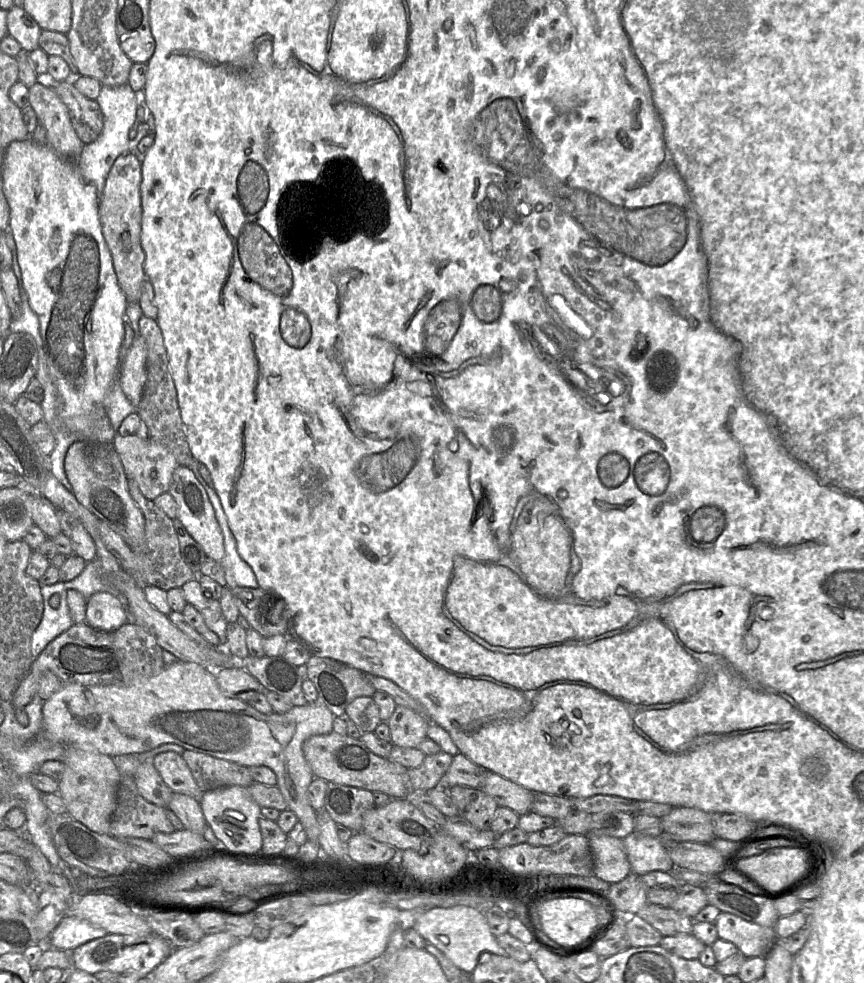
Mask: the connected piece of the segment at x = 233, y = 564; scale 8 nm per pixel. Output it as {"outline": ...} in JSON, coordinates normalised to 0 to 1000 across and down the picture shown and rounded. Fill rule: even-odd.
{"outline":[[[223,465],[218,476],[222,479],[231,493],[238,499],[258,543],[260,566],[255,573],[260,579],[263,597],[300,598],[293,580],[274,562],[273,550],[264,535],[264,530],[255,508],[252,507],[249,498],[242,494],[234,481],[230,480],[229,477],[231,473],[233,471]]]}

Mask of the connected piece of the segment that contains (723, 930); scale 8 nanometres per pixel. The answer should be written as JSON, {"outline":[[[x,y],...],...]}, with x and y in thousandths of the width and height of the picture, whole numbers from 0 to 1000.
{"outline":[[[833,928],[826,940],[831,954],[851,960],[863,975],[885,974],[900,956],[896,944],[866,938],[841,928]]]}

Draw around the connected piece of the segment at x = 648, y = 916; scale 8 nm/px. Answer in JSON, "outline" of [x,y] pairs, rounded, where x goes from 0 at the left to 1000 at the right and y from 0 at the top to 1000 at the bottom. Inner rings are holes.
{"outline":[[[749,919],[736,931],[755,941],[767,952],[801,950],[803,936],[775,923]]]}

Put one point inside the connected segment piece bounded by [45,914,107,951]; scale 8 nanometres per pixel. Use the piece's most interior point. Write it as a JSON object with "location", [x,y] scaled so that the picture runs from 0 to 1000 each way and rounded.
{"location":[82,948]}

